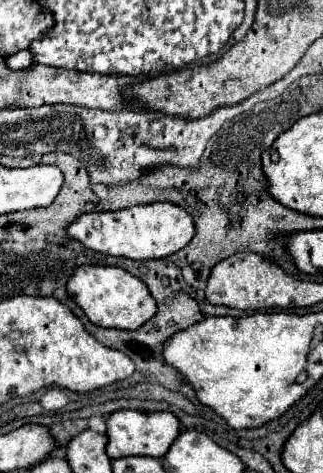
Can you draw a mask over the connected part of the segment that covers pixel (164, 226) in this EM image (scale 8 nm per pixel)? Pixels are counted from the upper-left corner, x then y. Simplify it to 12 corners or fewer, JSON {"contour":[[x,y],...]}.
{"contour":[[181,205],[85,213],[69,237],[97,253],[163,259],[193,239]]}

